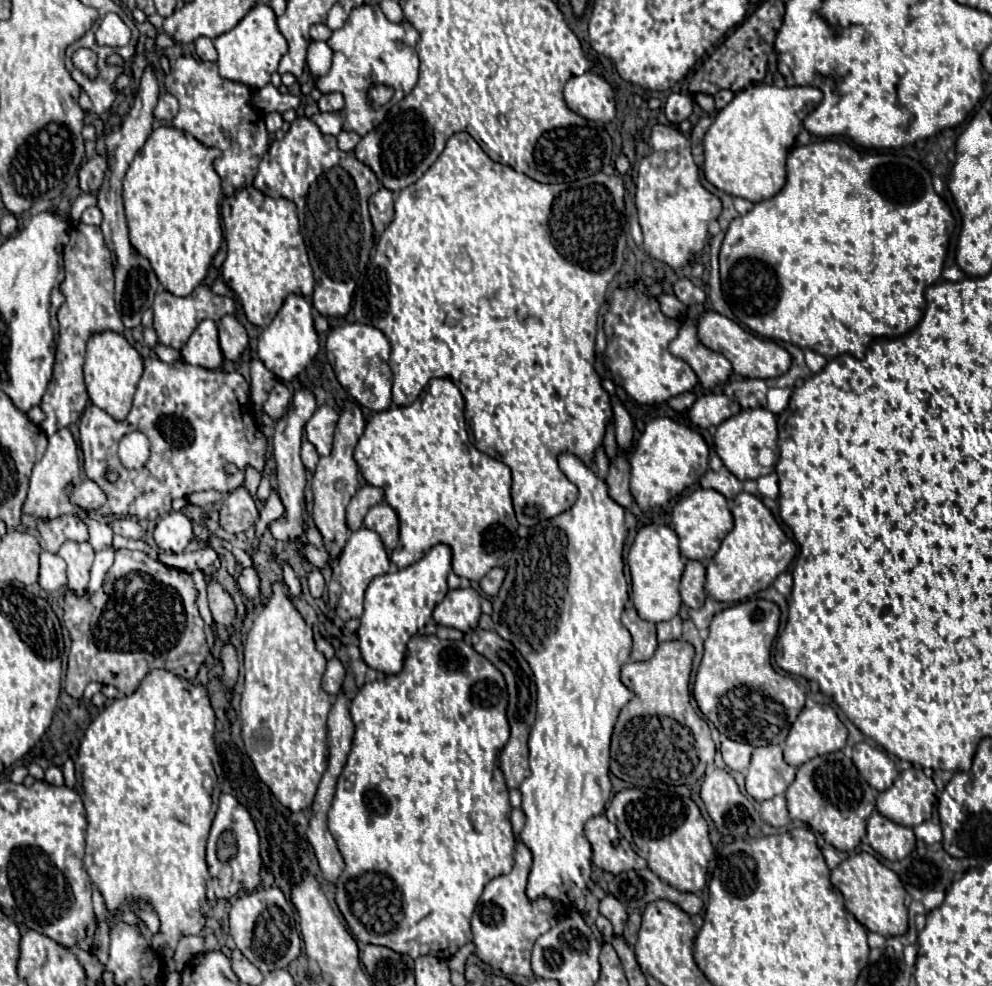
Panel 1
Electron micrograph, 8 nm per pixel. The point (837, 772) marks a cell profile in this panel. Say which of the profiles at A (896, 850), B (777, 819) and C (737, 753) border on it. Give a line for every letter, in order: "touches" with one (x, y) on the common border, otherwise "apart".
A: touches (866, 823)
B: touches (787, 809)
C: apart

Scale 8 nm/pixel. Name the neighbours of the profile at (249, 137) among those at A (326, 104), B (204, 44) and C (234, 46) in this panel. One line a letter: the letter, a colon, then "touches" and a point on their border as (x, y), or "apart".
A: apart
B: touches (204, 59)
C: touches (232, 79)

